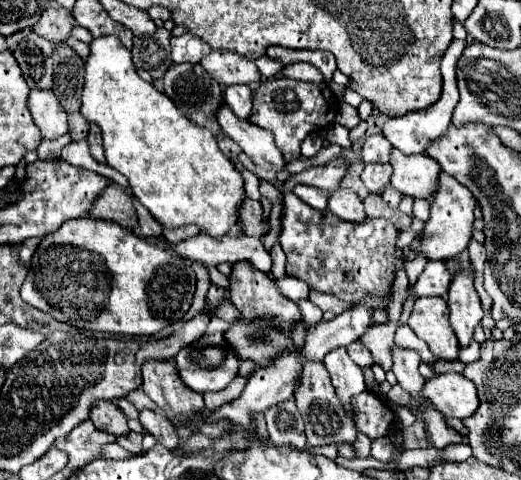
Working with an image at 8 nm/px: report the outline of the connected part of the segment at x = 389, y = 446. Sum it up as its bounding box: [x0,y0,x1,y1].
[370,436,394,461]

